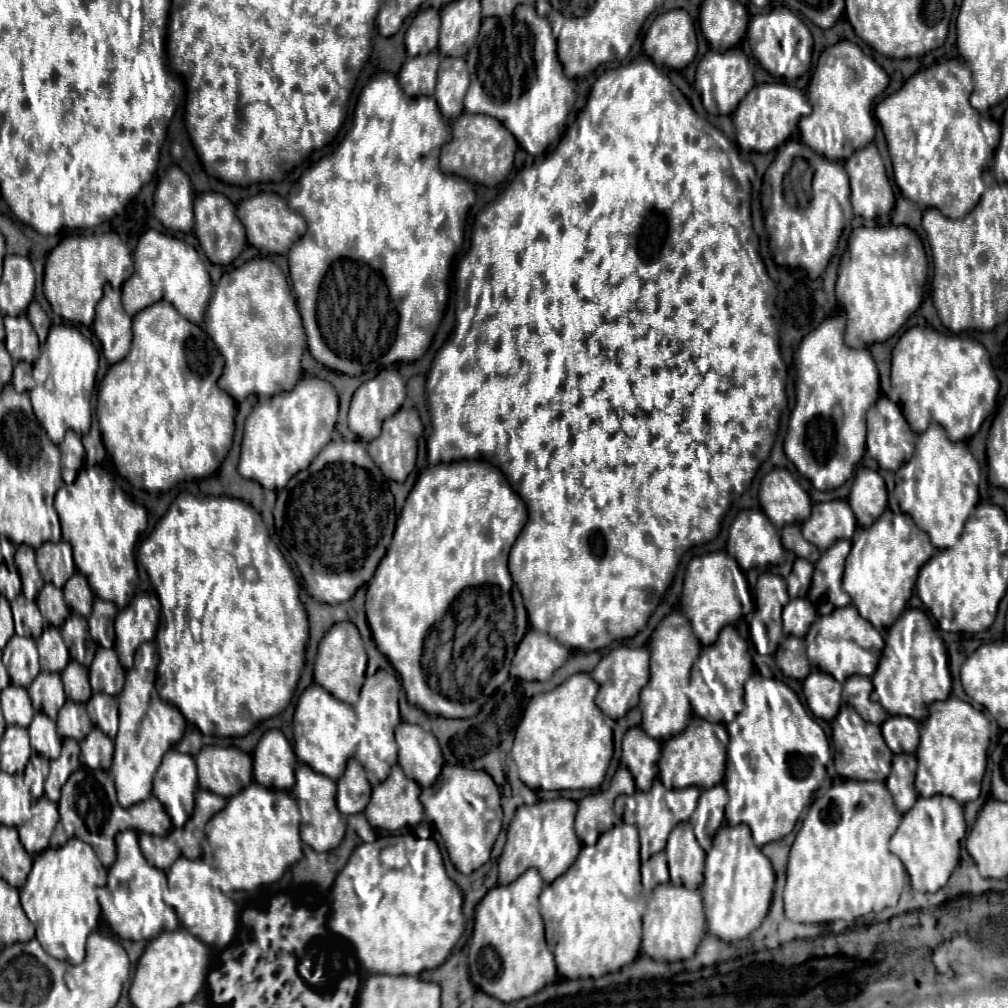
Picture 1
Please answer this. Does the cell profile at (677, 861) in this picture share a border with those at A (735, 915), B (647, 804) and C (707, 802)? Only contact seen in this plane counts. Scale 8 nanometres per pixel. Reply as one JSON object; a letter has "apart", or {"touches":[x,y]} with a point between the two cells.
{"A":{"touches":[703,870]},"B":{"touches":[670,832]},"C":{"touches":[696,838]}}

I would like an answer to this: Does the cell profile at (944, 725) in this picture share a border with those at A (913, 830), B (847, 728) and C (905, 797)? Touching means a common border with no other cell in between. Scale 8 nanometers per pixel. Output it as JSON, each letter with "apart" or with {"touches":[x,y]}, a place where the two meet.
{"A":{"touches":[937,794]},"B":"apart","C":{"touches":[915,775]}}

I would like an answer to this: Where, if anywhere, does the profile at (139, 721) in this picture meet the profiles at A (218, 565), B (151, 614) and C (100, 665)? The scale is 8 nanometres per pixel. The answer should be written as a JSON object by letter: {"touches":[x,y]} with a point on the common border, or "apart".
{"A":{"touches":[172,704]},"B":{"touches":[137,650]},"C":{"touches":[123,683]}}

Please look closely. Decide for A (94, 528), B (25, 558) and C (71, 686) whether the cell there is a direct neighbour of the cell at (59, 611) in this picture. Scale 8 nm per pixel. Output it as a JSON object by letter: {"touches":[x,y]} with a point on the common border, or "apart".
{"A":"apart","B":{"touches":[39,591]},"C":"apart"}

